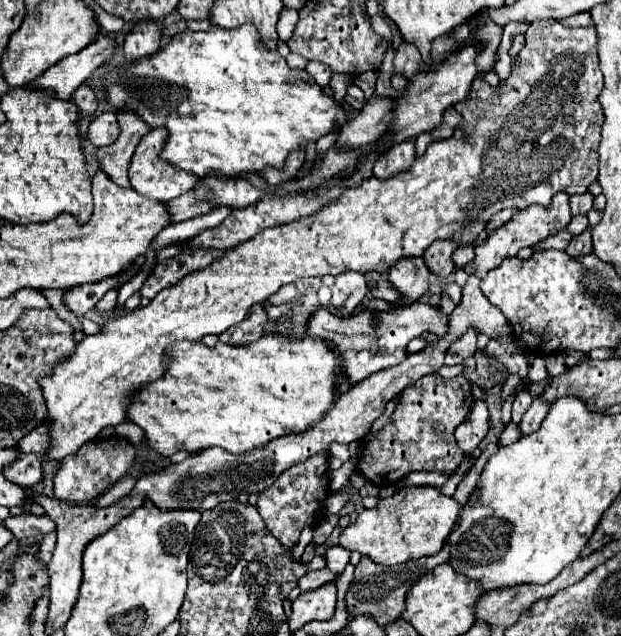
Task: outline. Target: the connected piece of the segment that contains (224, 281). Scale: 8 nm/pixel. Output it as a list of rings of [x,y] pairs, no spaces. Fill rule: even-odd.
[[[542,20],[542,22],[532,22],[528,32],[526,32],[526,46],[520,50],[518,54],[518,62],[512,64],[512,74],[508,80],[500,82],[496,88],[492,88],[488,82],[484,82],[480,76],[472,82],[472,88],[470,88],[470,96],[466,102],[458,102],[454,108],[458,110],[458,114],[462,116],[462,122],[458,126],[458,130],[454,130],[454,136],[448,138],[448,140],[436,140],[428,146],[428,150],[422,154],[422,156],[416,156],[412,168],[396,178],[390,178],[386,182],[380,182],[378,178],[368,178],[364,180],[360,186],[356,188],[350,188],[346,190],[340,200],[324,206],[318,214],[312,214],[312,216],[306,216],[302,220],[296,220],[296,222],[290,222],[290,224],[284,224],[284,226],[276,226],[276,228],[266,228],[262,230],[260,234],[256,234],[254,238],[246,240],[244,244],[236,246],[236,248],[230,248],[226,252],[224,258],[220,260],[214,260],[208,268],[204,270],[198,270],[198,272],[190,272],[188,276],[184,276],[176,286],[172,288],[166,288],[162,290],[148,306],[140,306],[132,312],[126,312],[122,314],[120,318],[110,318],[104,326],[102,326],[102,332],[100,334],[94,334],[94,336],[86,336],[82,342],[78,342],[78,348],[76,348],[76,354],[74,358],[68,358],[66,362],[58,364],[52,372],[52,376],[44,376],[40,378],[40,386],[42,386],[42,392],[44,392],[44,398],[46,398],[46,406],[48,406],[48,418],[54,422],[52,424],[52,450],[48,454],[48,458],[52,460],[62,460],[66,454],[74,454],[84,442],[92,440],[98,436],[98,432],[106,426],[116,426],[120,424],[124,418],[126,418],[126,408],[128,408],[128,402],[132,400],[132,396],[148,382],[154,382],[158,380],[164,372],[166,372],[166,366],[170,366],[168,362],[168,356],[166,356],[166,348],[174,342],[180,342],[180,340],[188,340],[188,342],[200,342],[204,336],[208,334],[222,334],[224,330],[228,330],[230,326],[242,322],[248,314],[250,314],[250,308],[258,302],[266,302],[268,296],[272,296],[274,292],[280,290],[280,286],[284,284],[290,284],[294,282],[296,278],[306,278],[306,276],[338,276],[342,272],[360,272],[360,274],[368,274],[368,272],[378,272],[378,274],[386,274],[390,270],[390,266],[394,266],[396,260],[400,258],[406,258],[406,256],[422,256],[424,250],[434,242],[434,240],[454,240],[458,244],[472,244],[478,234],[484,230],[484,224],[500,210],[504,208],[516,208],[516,210],[524,210],[532,204],[538,204],[538,206],[548,206],[552,202],[552,196],[556,192],[566,192],[568,196],[572,194],[584,194],[588,190],[588,186],[598,178],[598,158],[596,158],[596,152],[598,152],[598,146],[600,146],[600,128],[602,128],[602,122],[604,122],[604,112],[602,112],[602,106],[598,102],[598,94],[602,90],[602,72],[598,68],[598,34],[592,26],[588,28],[566,28],[562,26],[558,20]]]

